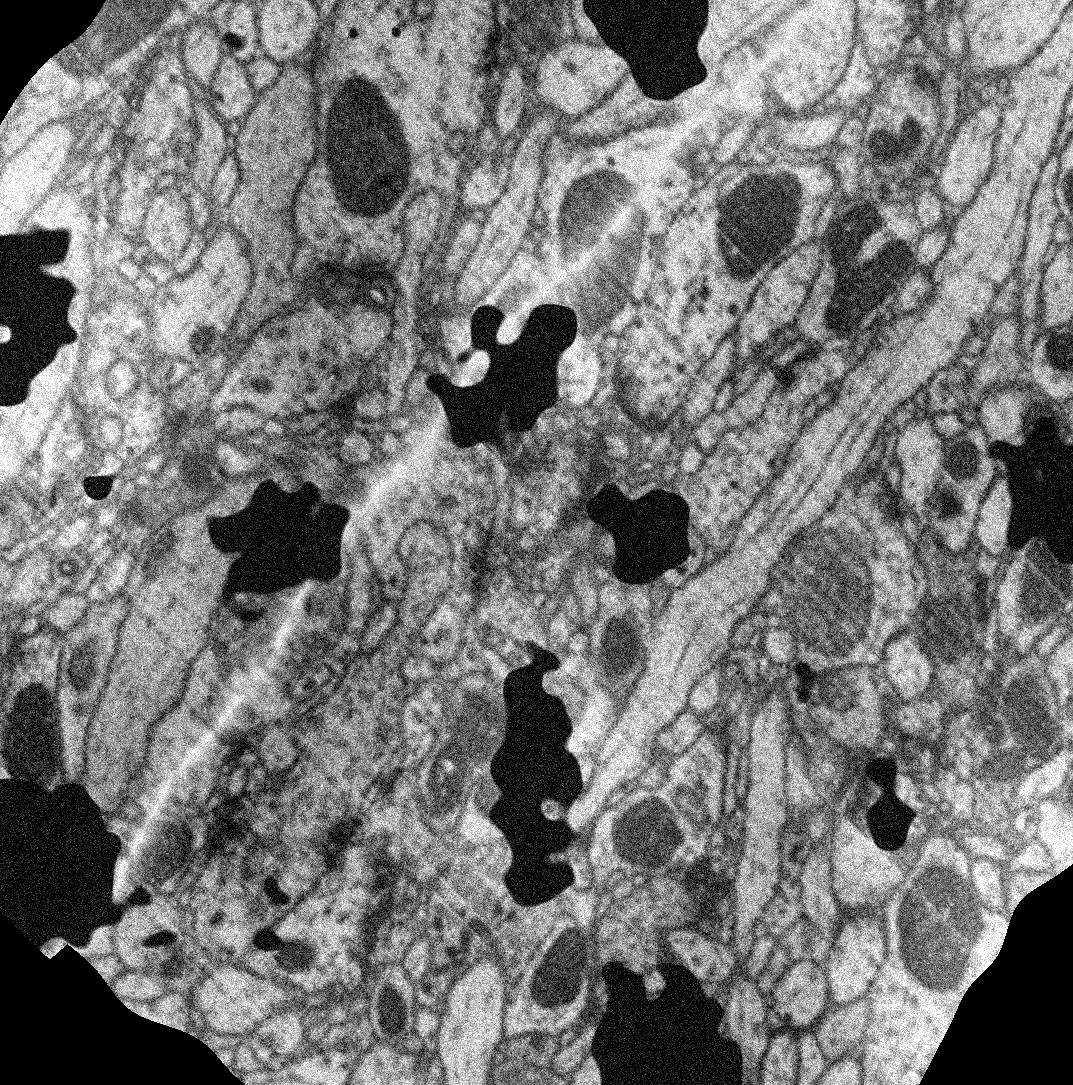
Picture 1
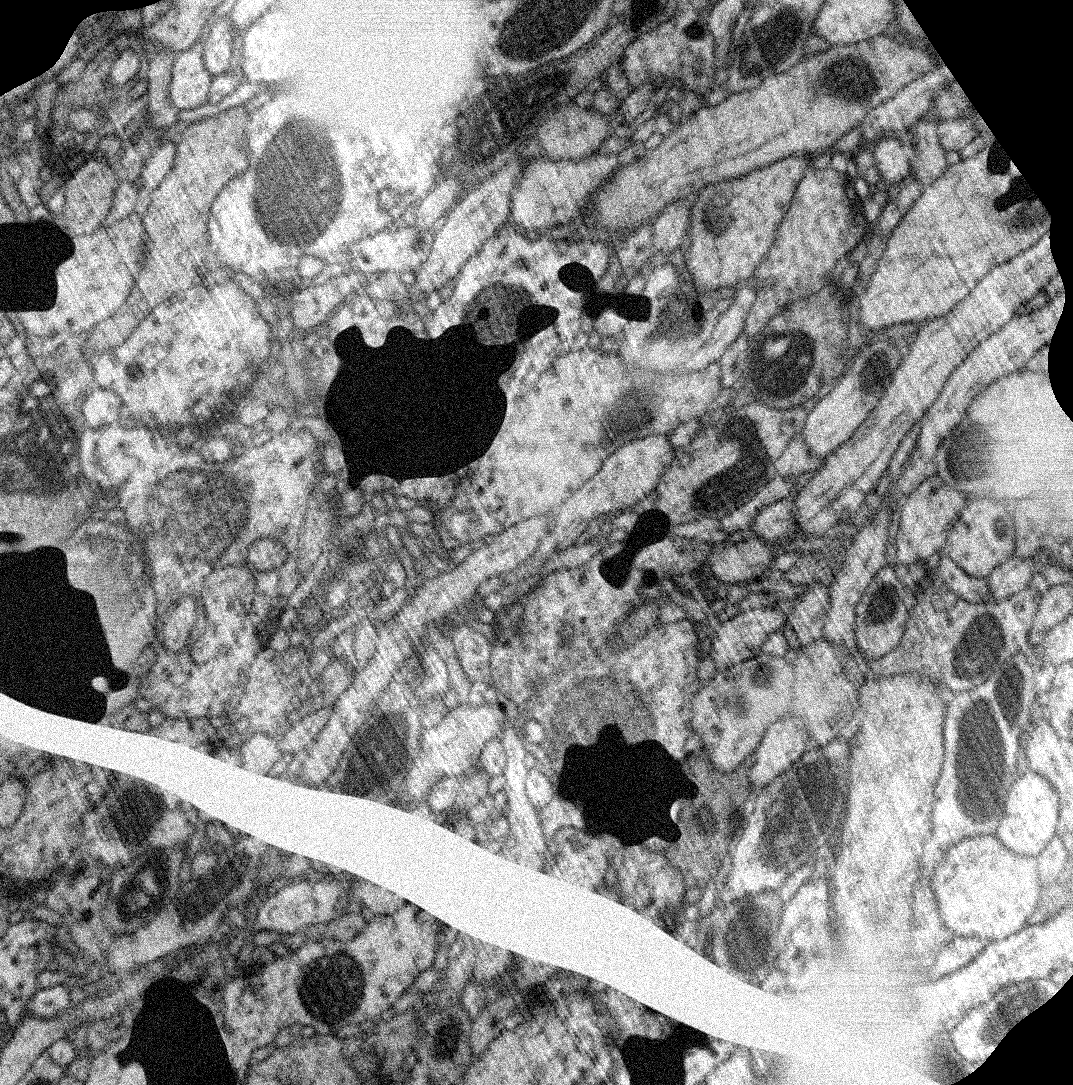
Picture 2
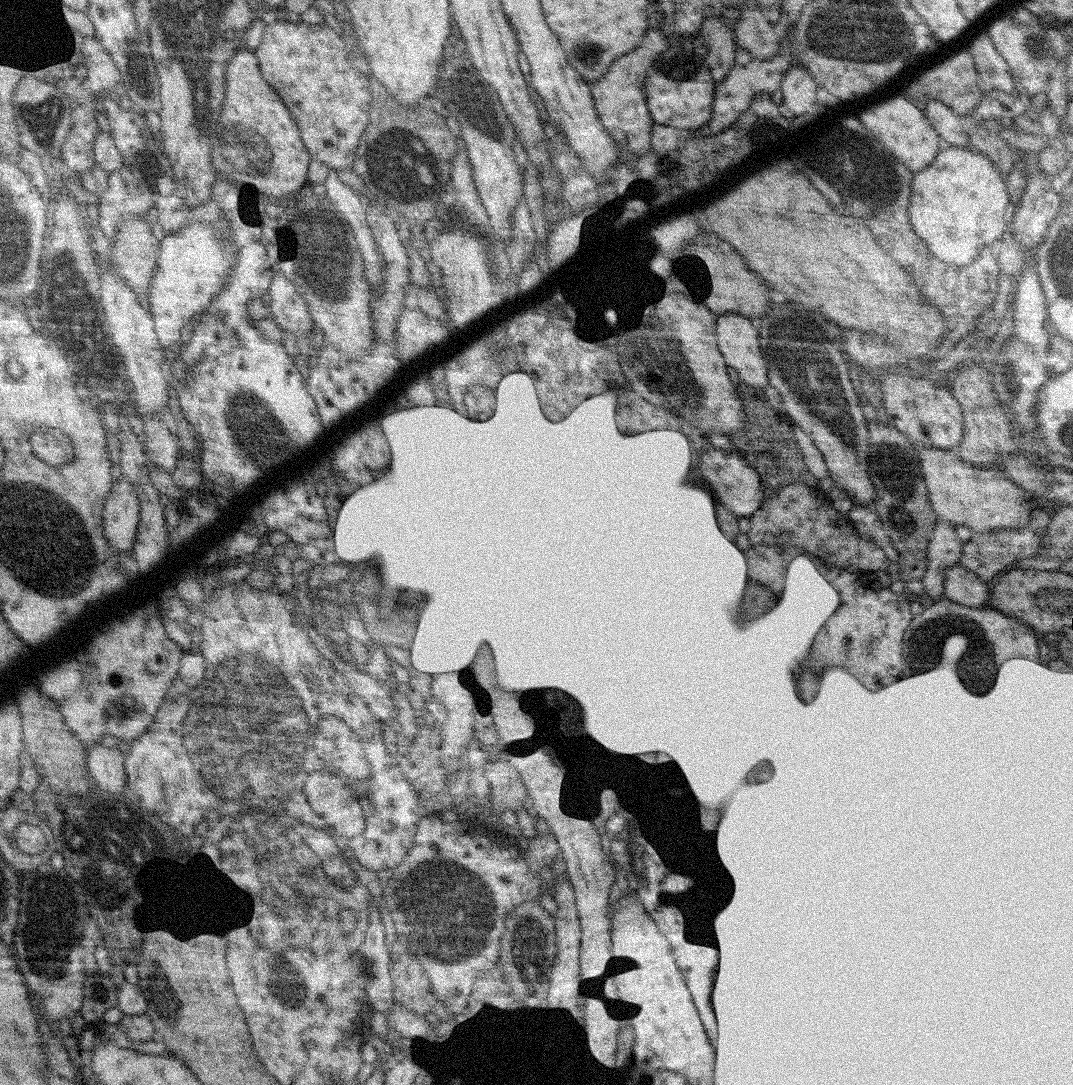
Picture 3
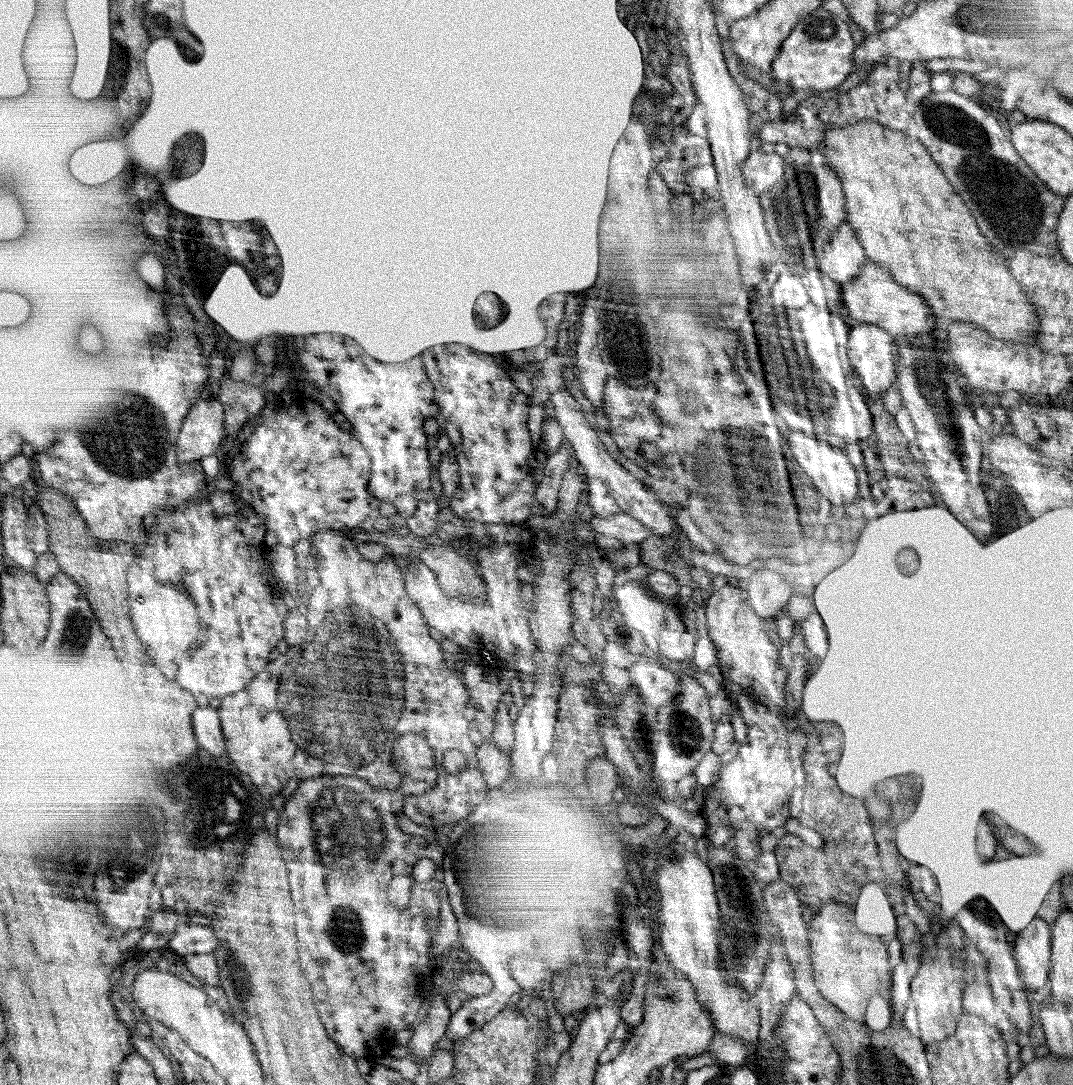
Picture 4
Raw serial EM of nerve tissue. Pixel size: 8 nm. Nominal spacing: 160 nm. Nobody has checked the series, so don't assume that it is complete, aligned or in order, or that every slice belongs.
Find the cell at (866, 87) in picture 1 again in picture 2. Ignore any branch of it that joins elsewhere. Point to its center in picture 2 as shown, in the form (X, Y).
(730, 325)

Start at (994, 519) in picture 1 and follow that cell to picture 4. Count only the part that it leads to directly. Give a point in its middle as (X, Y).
(871, 350)

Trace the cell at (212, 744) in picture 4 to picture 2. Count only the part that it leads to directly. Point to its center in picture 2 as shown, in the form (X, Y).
(103, 408)

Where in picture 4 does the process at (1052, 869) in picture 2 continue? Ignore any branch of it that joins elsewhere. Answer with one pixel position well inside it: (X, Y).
(1027, 88)

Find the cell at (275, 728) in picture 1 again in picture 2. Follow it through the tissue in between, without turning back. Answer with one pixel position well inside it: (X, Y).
(7, 799)

